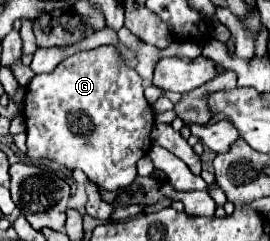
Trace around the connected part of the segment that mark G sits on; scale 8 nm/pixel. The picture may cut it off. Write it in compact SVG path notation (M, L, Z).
M113 45L79 51L61 61L55 71L35 75L25 93L23 117L27 125L27 157L47 159L69 171L81 169L93 183L107 191L119 191L133 185L137 175L137 161L151 149L151 129L155 113L143 95L143 79L129 67Z

